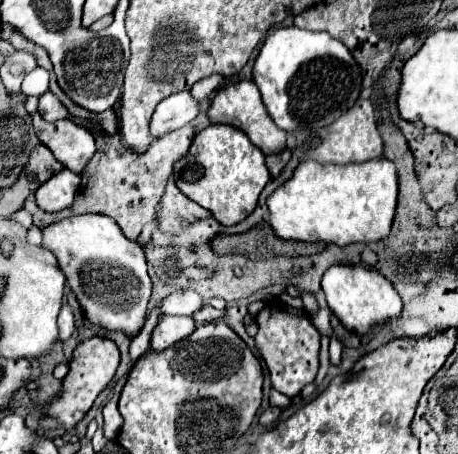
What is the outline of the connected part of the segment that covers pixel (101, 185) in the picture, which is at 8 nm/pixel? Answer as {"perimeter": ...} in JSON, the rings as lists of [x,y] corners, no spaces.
{"perimeter":[[[185,125],[183,129],[169,133],[169,137],[153,141],[143,155],[135,155],[129,149],[117,147],[115,143],[105,143],[103,147],[97,147],[95,155],[89,159],[85,171],[81,173],[81,177],[83,177],[81,187],[79,187],[79,193],[75,195],[75,201],[71,207],[61,209],[57,213],[47,213],[47,211],[41,211],[35,205],[33,195],[29,195],[23,209],[27,209],[31,213],[35,225],[39,229],[45,229],[49,223],[61,221],[65,217],[73,217],[73,215],[81,215],[81,213],[103,213],[103,215],[113,217],[117,221],[117,225],[121,227],[121,231],[125,233],[125,237],[135,241],[139,237],[143,225],[149,223],[151,219],[155,219],[155,205],[159,203],[161,193],[163,193],[161,185],[173,173],[173,163],[179,161],[187,153],[191,141],[193,141],[193,127]]]}

